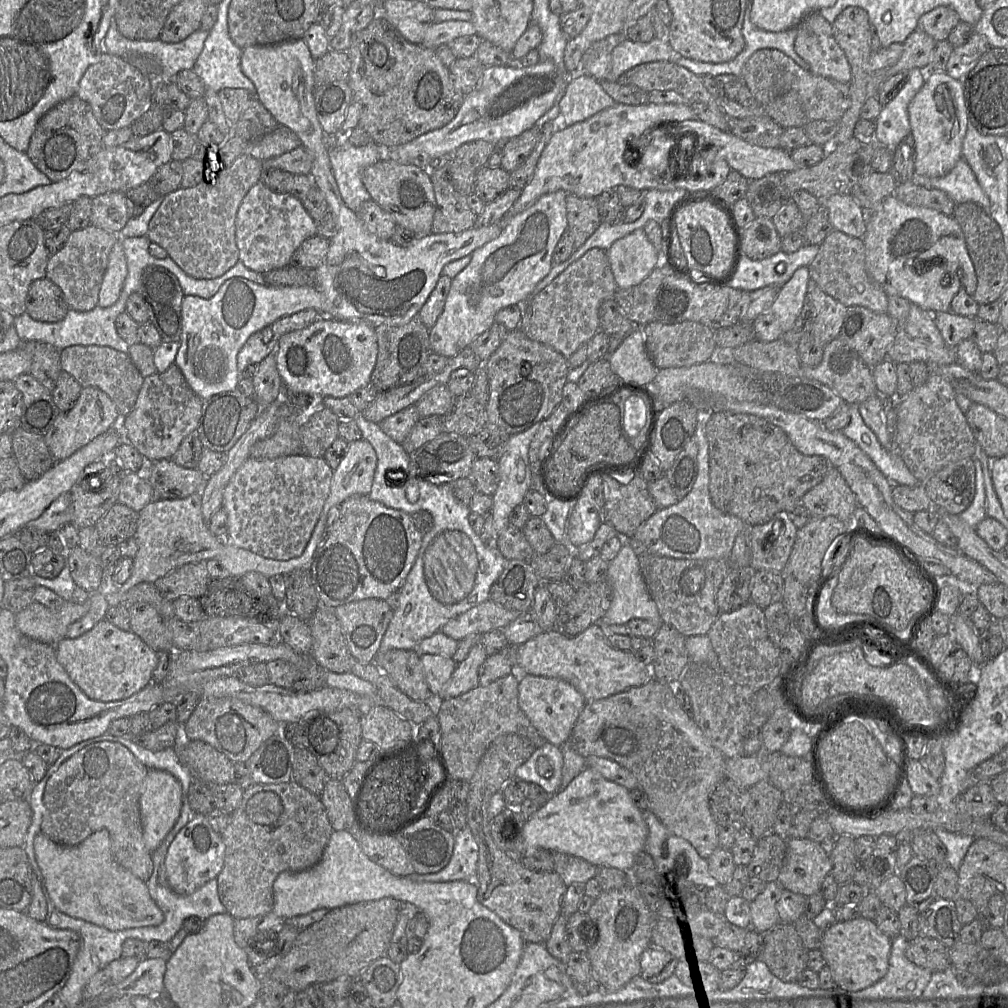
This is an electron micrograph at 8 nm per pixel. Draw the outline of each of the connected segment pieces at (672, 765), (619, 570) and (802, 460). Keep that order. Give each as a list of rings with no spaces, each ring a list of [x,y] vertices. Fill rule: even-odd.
[[[650,678],[641,686],[630,688],[607,698],[587,702],[574,724],[571,734],[571,741],[574,749],[584,758],[589,756],[603,757],[615,761],[624,768],[628,769],[636,777],[639,788],[646,793],[649,801],[649,810],[672,834],[687,840],[696,849],[701,857],[708,859],[709,856],[719,847],[719,824],[711,813],[709,797],[716,785],[725,778],[725,765],[727,758],[704,736],[701,729],[693,720],[691,714],[680,706],[674,694],[674,685]]]
[[[625,540],[617,556],[609,562],[606,581],[612,590],[610,607],[600,621],[606,624],[627,624],[633,618],[647,620],[658,625],[663,624],[658,608],[650,596],[647,585],[642,576],[636,553]]]
[[[729,411],[707,414],[706,437],[709,447],[709,492],[712,503],[722,512],[734,515],[754,526],[768,522],[777,512],[791,511],[802,496],[820,483],[830,469],[822,456],[807,456],[799,452],[778,426],[752,414]]]

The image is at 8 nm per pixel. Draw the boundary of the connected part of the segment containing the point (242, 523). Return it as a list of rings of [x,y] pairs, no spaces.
[[[306,454],[246,459],[223,494],[231,543],[268,559],[285,561],[301,556],[329,496],[333,472],[323,457]]]

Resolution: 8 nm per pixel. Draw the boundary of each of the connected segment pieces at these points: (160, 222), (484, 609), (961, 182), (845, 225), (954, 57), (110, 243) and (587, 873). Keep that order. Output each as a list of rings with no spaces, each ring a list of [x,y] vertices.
[[[303,146],[269,159],[243,153],[230,167],[212,173],[197,186],[179,188],[165,195],[149,222],[147,236],[150,242],[164,248],[189,276],[196,279],[218,278],[239,261],[236,215],[247,192],[260,182],[263,170],[276,168],[293,175],[310,175],[312,164],[313,158]]]
[[[486,600],[449,620],[440,632],[456,641],[461,641],[469,635],[482,635],[492,630],[502,630],[519,615],[521,613],[505,609],[492,600]]]
[[[961,158],[954,168],[944,176],[926,177],[914,172],[910,181],[928,189],[943,191],[955,204],[964,202],[976,203],[990,215],[990,200],[964,158]]]
[[[833,194],[820,201],[828,209],[829,220],[834,230],[862,238],[866,230],[867,212],[851,194]]]
[[[974,32],[964,45],[952,50],[945,72],[954,79],[961,79],[990,47],[985,36]]]
[[[89,225],[84,229],[72,231],[65,244],[55,254],[50,255],[46,278],[60,287],[70,309],[90,311],[98,305],[109,253],[118,239],[118,233]]]
[[[552,852],[554,872],[556,872],[566,886],[585,884],[595,878],[597,867],[591,863],[562,852]]]

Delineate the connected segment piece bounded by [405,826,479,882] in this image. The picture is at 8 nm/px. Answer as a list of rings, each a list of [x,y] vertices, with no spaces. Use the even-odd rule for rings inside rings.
[[[468,826],[455,832],[455,843],[449,863],[431,874],[405,876],[416,882],[473,881],[477,873],[479,847]]]

